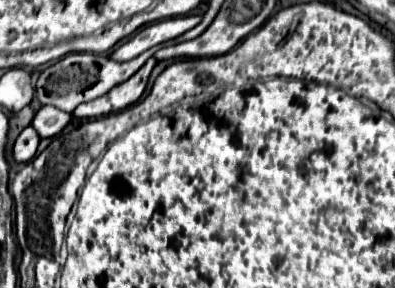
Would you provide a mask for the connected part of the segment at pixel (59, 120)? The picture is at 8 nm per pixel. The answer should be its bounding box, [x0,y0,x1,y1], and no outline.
[31,106,71,138]

